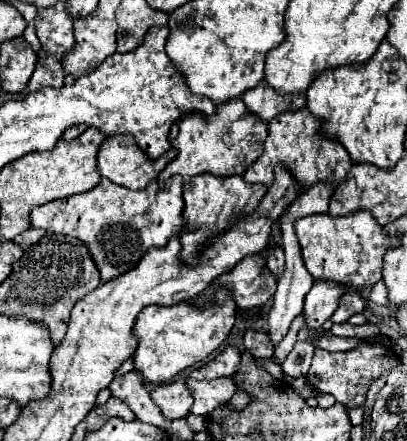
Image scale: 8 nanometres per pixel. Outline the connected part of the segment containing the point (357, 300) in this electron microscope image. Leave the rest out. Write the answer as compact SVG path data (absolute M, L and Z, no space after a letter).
M349 291L349 293L345 293L345 295L341 297L339 307L337 307L337 311L333 313L331 321L333 321L333 323L345 323L351 315L361 313L363 309L365 309L365 301L361 299L361 295L359 295L357 291Z

